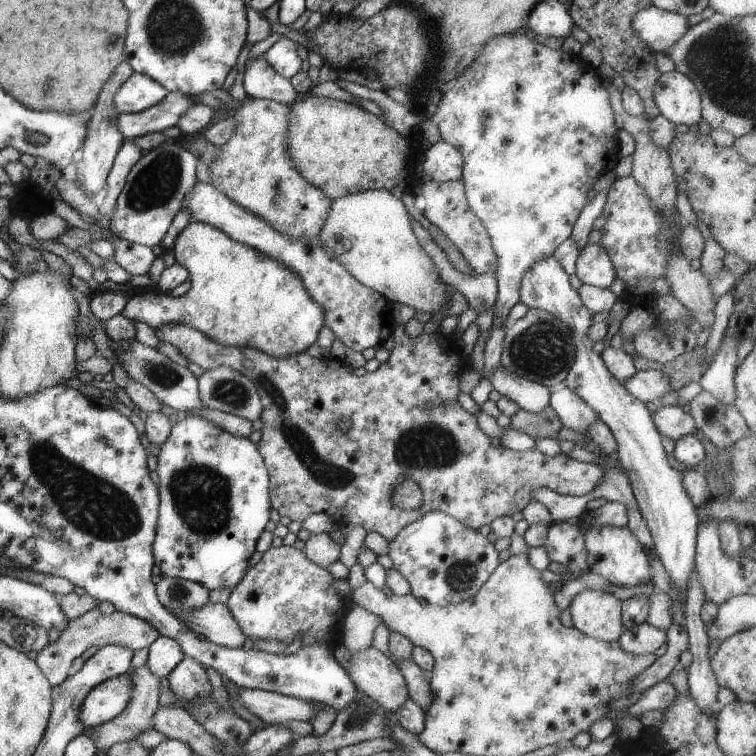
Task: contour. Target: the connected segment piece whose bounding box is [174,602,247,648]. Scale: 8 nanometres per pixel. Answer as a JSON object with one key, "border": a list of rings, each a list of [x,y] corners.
{"border":[[[205,603],[201,608],[181,610],[174,616],[197,636],[203,636],[213,644],[227,648],[240,648],[247,639],[239,630],[237,622],[229,612],[225,603]]]}

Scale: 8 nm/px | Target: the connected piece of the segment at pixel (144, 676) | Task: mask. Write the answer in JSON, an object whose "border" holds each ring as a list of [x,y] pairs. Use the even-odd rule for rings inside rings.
{"border":[[[145,665],[139,666],[139,668],[130,669],[129,680],[133,684],[133,698],[129,700],[129,704],[125,706],[125,710],[122,710],[115,718],[103,722],[103,724],[97,724],[97,726],[87,727],[87,730],[91,730],[91,734],[88,737],[91,742],[95,744],[95,748],[100,751],[106,751],[113,744],[127,741],[137,738],[137,736],[153,728],[152,716],[157,709],[157,699],[159,696],[159,679],[155,674],[151,674]]]}

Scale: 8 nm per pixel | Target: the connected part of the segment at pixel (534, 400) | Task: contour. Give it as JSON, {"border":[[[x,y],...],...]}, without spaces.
{"border":[[[501,364],[489,376],[492,389],[499,392],[501,397],[513,400],[519,409],[531,414],[537,414],[548,405],[550,390],[545,386],[507,372]]]}

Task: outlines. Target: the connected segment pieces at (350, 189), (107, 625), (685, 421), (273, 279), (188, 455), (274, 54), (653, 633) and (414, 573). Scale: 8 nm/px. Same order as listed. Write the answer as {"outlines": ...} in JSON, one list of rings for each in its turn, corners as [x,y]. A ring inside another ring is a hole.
{"outlines":[[[[309,94],[288,107],[287,154],[297,172],[327,198],[369,189],[389,191],[404,182],[407,140],[385,126],[379,116],[353,103]]],[[[93,606],[85,614],[69,619],[65,630],[61,630],[58,638],[37,651],[34,661],[37,668],[41,670],[41,674],[45,676],[45,680],[53,687],[67,678],[72,659],[83,654],[83,651],[89,646],[95,646],[98,649],[107,645],[119,644],[123,648],[136,651],[148,647],[159,635],[153,626],[149,626],[149,622],[141,618],[117,610],[111,614],[101,614],[98,606]]],[[[665,405],[659,408],[657,406],[657,410],[650,416],[657,432],[673,441],[686,434],[695,434],[697,430],[693,417],[683,407]]],[[[203,222],[188,223],[187,226],[185,226],[185,228],[177,234],[175,240],[173,240],[172,250],[175,263],[183,265],[185,270],[189,273],[188,279],[191,284],[189,289],[184,294],[177,297],[150,289],[144,291],[133,290],[128,294],[125,306],[120,312],[123,316],[125,316],[125,318],[137,322],[145,322],[145,324],[153,330],[157,330],[157,328],[159,328],[159,326],[163,326],[163,324],[185,324],[185,326],[189,326],[189,328],[193,327],[197,330],[197,332],[201,332],[201,334],[204,334],[207,338],[213,340],[213,342],[218,342],[223,346],[249,347],[260,350],[263,354],[273,356],[273,358],[285,358],[285,356],[289,356],[290,354],[299,354],[299,352],[303,352],[306,348],[309,348],[313,342],[315,342],[318,332],[323,326],[325,312],[323,312],[323,308],[321,308],[321,306],[319,306],[319,304],[317,304],[317,302],[315,302],[315,300],[307,294],[307,290],[305,290],[305,288],[303,288],[303,284],[301,284],[301,278],[299,278],[294,272],[291,272],[289,268],[285,268],[283,264],[279,264],[277,260],[273,260],[273,258],[269,258],[269,256],[265,256],[265,254],[261,254],[261,252],[253,250],[250,246],[234,241],[225,233],[221,232],[221,230],[217,230],[215,226],[211,226],[211,224],[203,224]]],[[[180,417],[179,422],[171,427],[167,440],[160,444],[155,472],[160,502],[152,544],[154,565],[163,576],[200,584],[209,592],[221,587],[232,589],[245,575],[249,557],[255,552],[255,541],[271,512],[268,472],[257,445],[247,437],[231,436],[203,418]]],[[[287,37],[279,38],[271,48],[265,50],[263,58],[277,74],[289,79],[301,71],[302,60],[295,49],[295,44]]],[[[647,622],[635,624],[624,629],[617,639],[619,648],[629,656],[643,656],[651,654],[666,641],[663,630],[649,626]]],[[[427,512],[421,518],[403,526],[391,540],[388,540],[387,554],[391,566],[410,584],[409,592],[419,601],[425,600],[430,605],[445,606],[457,604],[471,598],[483,584],[497,565],[499,558],[493,544],[477,530],[463,526],[455,518],[449,518],[441,512]]]]}

